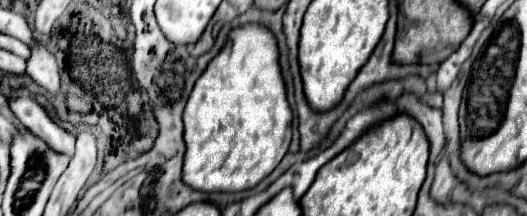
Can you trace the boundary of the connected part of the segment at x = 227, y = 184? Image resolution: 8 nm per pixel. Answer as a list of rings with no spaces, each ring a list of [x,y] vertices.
[[[245,25],[243,29],[233,29],[229,33],[227,45],[197,79],[185,105],[185,185],[203,193],[241,193],[259,185],[281,163],[291,143],[293,113],[285,97],[285,83],[281,79],[277,57],[277,41],[267,27]]]

